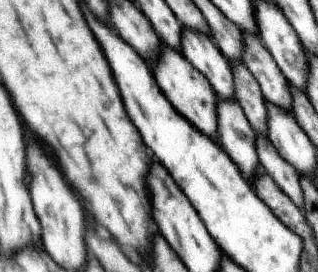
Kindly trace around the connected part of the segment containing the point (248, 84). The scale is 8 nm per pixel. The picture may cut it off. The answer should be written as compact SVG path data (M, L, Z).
M241 62L229 63L235 94L233 99L242 107L248 122L258 135L266 137L266 107L259 84Z

